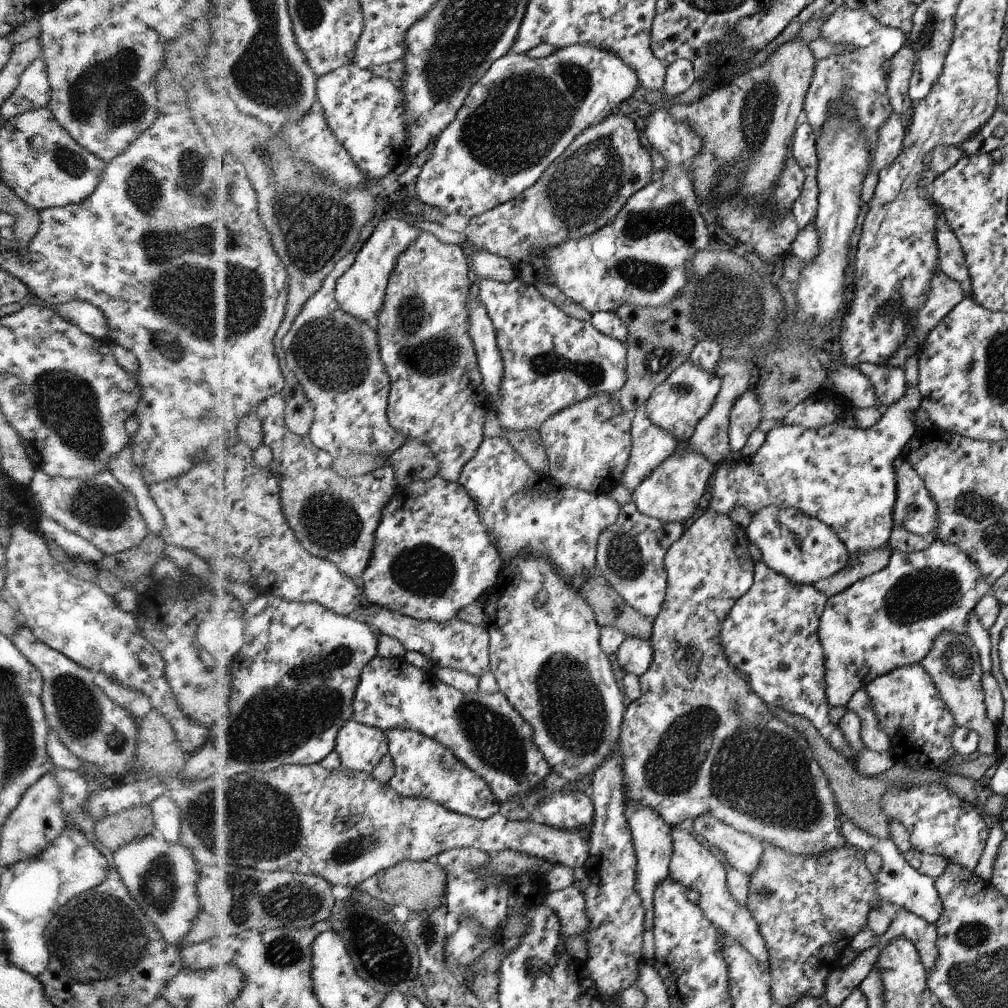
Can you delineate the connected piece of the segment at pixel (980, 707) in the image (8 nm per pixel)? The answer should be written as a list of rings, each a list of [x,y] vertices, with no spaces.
[[[944,632],[935,640],[930,654],[922,659],[923,668],[931,673],[932,682],[938,690],[939,696],[960,726],[978,732],[980,754],[992,754],[997,748],[997,728],[990,722],[984,704],[984,690],[982,686],[982,668],[978,650],[974,646],[970,636],[962,634],[956,636],[956,632]]]

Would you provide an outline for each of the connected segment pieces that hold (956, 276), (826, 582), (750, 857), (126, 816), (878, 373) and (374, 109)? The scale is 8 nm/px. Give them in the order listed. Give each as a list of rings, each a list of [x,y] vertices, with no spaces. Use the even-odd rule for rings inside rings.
[[[940,211],[937,242],[939,246],[939,270],[952,280],[960,282],[960,286],[964,290],[964,297],[972,296],[973,288],[970,284],[970,275],[960,241],[952,229],[948,228],[948,222],[946,222],[942,211]]]
[[[887,545],[870,550],[870,552],[850,554],[850,562],[846,567],[836,572],[835,575],[818,580],[812,586],[829,598],[838,595],[839,592],[846,591],[848,586],[852,586],[857,580],[886,568],[891,558],[891,551],[892,549]]]
[[[710,814],[695,818],[693,828],[710,847],[721,852],[730,868],[749,875],[758,870],[760,858],[766,848],[762,840],[746,832],[740,832]]]
[[[146,804],[104,817],[94,828],[97,842],[115,853],[131,840],[153,834],[155,828],[152,814],[151,806]]]
[[[859,364],[863,378],[870,380],[871,391],[880,400],[880,405],[889,407],[898,403],[908,390],[907,377],[903,368],[878,366],[877,364]]]
[[[354,62],[319,79],[319,101],[323,105],[332,130],[336,132],[340,142],[348,148],[356,164],[364,168],[364,172],[368,172],[368,180],[386,178],[410,158],[408,140],[411,138],[411,132],[408,130],[410,124],[407,119],[406,94],[403,87],[397,85],[395,81],[376,76],[372,70],[362,68]]]

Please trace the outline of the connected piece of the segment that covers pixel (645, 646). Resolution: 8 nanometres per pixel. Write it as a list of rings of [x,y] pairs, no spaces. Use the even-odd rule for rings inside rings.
[[[629,636],[614,654],[622,672],[642,676],[651,667],[654,659],[654,646],[638,636]]]

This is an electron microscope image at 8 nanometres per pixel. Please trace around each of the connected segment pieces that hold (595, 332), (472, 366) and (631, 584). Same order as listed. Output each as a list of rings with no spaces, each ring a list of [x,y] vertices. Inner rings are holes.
[[[481,278],[478,298],[482,301],[482,304],[484,304],[484,308],[486,308],[490,320],[492,320],[492,324],[494,328],[496,328],[498,350],[500,350],[502,360],[504,360],[504,380],[501,386],[503,395],[498,398],[496,404],[494,404],[496,418],[499,420],[502,428],[512,430],[512,432],[524,432],[530,430],[530,428],[539,430],[551,416],[564,411],[564,408],[571,407],[572,404],[576,404],[576,402],[580,402],[580,400],[590,398],[590,396],[596,394],[615,396],[620,388],[627,382],[627,345],[621,340],[612,340],[611,336],[604,336],[604,333],[600,332],[590,321],[586,322],[568,316],[563,310],[560,310],[556,304],[552,303],[550,299],[542,296],[535,285],[524,284],[520,278],[515,278],[508,283],[496,281],[495,279]]]
[[[424,231],[420,240],[400,257],[399,266],[396,267],[392,275],[391,283],[388,288],[388,296],[386,302],[384,302],[384,308],[383,311],[380,312],[377,323],[380,344],[383,349],[383,359],[387,363],[388,372],[391,373],[392,394],[389,416],[391,417],[392,424],[394,424],[400,432],[406,434],[406,436],[420,438],[424,444],[428,444],[428,446],[434,450],[438,462],[442,464],[438,476],[444,476],[444,480],[452,482],[459,482],[461,480],[464,467],[475,458],[476,452],[479,451],[479,448],[483,444],[483,440],[485,439],[483,433],[485,417],[490,407],[490,394],[483,384],[483,375],[479,371],[478,352],[475,348],[473,337],[471,336],[471,300],[468,296],[473,279],[474,277],[466,261],[466,255],[464,254],[464,247],[461,244],[448,244],[448,242],[440,240],[440,237],[436,236],[435,232]]]
[[[633,502],[623,504],[619,518],[599,536],[596,570],[634,610],[654,618],[658,616],[665,598],[665,554],[682,536],[684,529],[684,525],[678,522],[662,522],[642,514]]]

